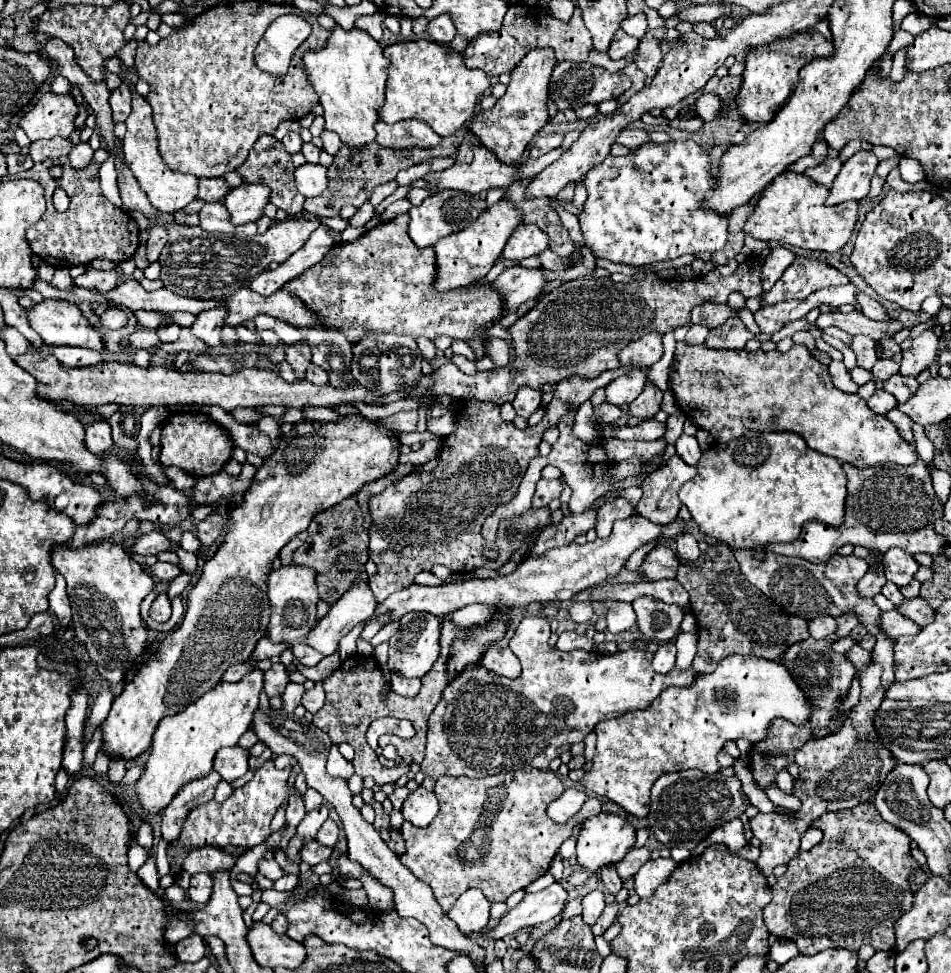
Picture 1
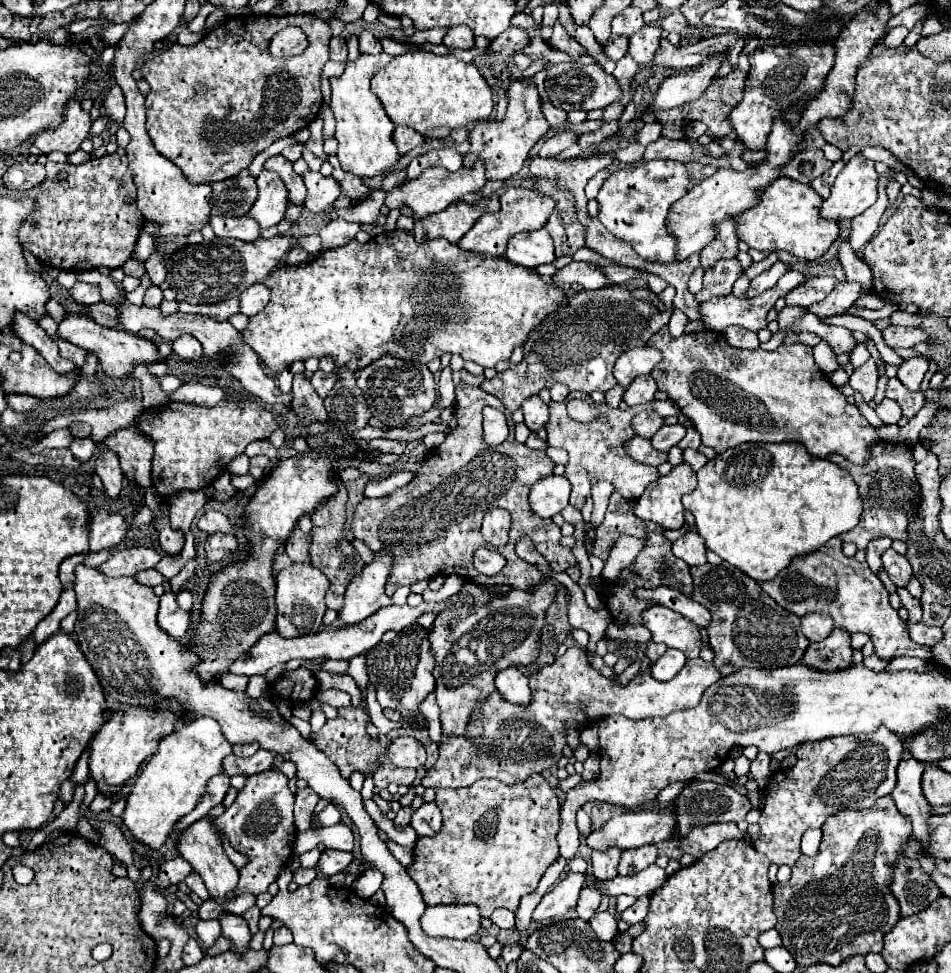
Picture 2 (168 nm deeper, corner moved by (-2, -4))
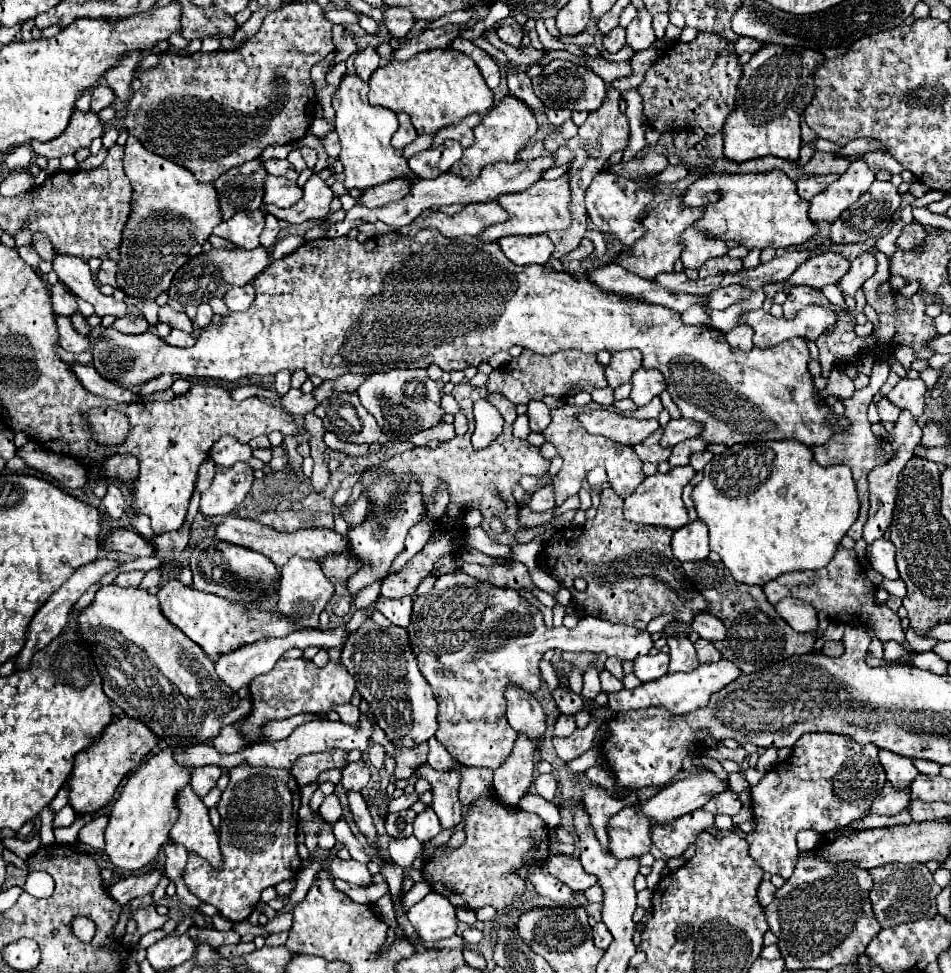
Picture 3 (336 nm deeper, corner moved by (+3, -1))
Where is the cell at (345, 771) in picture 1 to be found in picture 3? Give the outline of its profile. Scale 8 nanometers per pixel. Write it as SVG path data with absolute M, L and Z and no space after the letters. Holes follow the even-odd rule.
M358 760L358 762L350 762L348 766L344 766L342 770L342 786L346 790L364 790L370 782L370 768L364 760Z

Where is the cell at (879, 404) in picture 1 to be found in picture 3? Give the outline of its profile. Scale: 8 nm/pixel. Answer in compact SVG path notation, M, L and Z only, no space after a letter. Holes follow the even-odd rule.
M882 398L878 404L878 414L880 414L880 422L896 422L900 416L900 408L894 408L894 404L888 398Z

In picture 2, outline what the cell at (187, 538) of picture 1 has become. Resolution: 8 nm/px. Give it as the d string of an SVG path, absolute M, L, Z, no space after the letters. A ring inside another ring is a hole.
M181 491L175 497L169 497L171 525L183 533L189 531L205 503L207 503L205 491Z

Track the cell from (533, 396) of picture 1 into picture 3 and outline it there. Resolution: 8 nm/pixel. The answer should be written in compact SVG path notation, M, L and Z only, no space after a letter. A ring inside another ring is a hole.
M532 400L532 404L528 404L528 418L532 432L542 432L550 424L550 410L544 402Z

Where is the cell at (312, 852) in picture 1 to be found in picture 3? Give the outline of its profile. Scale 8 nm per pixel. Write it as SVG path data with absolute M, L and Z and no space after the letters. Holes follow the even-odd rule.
M336 856L336 858L330 860L328 872L330 872L332 878L342 878L342 880L358 884L358 886L372 884L372 874L368 872L366 864L360 864L356 860L340 860Z

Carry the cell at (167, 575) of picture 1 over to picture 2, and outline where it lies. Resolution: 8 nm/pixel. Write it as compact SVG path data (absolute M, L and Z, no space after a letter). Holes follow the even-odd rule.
M145 569L145 571L137 573L137 575L135 575L135 581L137 581L137 583L141 583L141 585L147 585L147 587L155 587L155 585L165 583L163 575L161 575L161 573L157 573L155 569Z

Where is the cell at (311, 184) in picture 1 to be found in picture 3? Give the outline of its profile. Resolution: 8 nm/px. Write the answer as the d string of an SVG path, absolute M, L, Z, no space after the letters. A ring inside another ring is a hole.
M312 174L308 178L308 182L304 184L304 196L298 204L294 204L288 210L280 210L280 208L268 208L268 214L274 214L280 220L288 220L294 224L300 224L304 220L318 220L318 218L326 218L330 214L330 202L334 198L334 192L326 186L326 182L318 176Z

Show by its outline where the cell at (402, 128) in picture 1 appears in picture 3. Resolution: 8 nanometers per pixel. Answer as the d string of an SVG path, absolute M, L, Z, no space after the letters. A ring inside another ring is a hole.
M398 114L398 122L400 122L400 126L398 126L398 132L392 138L392 146L396 150L404 150L408 144L412 144L416 140L418 134L416 134L416 130L414 130L408 114Z

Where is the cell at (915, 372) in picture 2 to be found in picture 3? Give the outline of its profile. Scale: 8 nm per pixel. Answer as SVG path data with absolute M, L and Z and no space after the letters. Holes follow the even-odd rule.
M902 378L888 394L888 400L894 402L902 410L910 410L914 416L920 416L924 410L924 394L926 394L926 384L916 378Z

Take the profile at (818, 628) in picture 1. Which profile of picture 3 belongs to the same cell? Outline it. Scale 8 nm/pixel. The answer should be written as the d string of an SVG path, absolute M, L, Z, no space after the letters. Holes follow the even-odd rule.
M784 598L776 604L776 610L796 632L806 634L816 632L818 628L818 612L810 604L804 604L802 600Z

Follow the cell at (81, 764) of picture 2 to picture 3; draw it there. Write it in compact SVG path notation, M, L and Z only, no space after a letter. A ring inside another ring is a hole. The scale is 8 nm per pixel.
M68 782L64 784L64 788L60 788L60 792L56 794L56 798L50 802L50 808L54 810L54 812L58 812L60 808L64 808L68 804Z

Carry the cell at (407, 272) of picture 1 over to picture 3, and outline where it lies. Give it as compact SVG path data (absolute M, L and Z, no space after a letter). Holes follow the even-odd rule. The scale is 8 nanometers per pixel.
M420 230L416 236L406 236L406 234L400 234L400 232L388 232L388 234L380 234L380 236L368 238L364 244L358 242L358 240L352 240L348 236L344 236L344 238L318 238L318 240L304 242L296 252L292 252L292 254L280 258L280 260L272 260L270 266L260 276L256 276L252 286L256 288L256 300L252 302L252 306L246 312L230 312L226 318L214 316L210 326L200 334L200 338L196 340L196 344L192 348L174 348L174 346L166 344L164 340L160 340L150 330L146 330L146 332L142 332L138 336L130 336L130 334L118 332L114 328L106 328L100 334L100 338L98 338L98 342L96 342L94 350L92 350L92 356L94 356L92 364L94 364L96 372L100 376L104 376L106 380L116 382L120 386L144 384L150 378L156 378L160 374L180 374L180 376L196 376L196 378L206 376L206 378L218 378L218 380L234 382L238 378L254 376L254 374L258 374L258 376L276 374L276 372L280 372L284 368L290 370L290 372L292 370L306 370L308 374L318 374L322 380L332 380L332 378L338 378L338 376L348 374L348 372L370 374L370 372L384 372L384 370L392 370L392 368L428 368L430 364L438 364L446 372L450 372L450 370L464 370L468 366L478 366L482 362L488 362L488 358L492 354L496 354L500 350L510 350L514 344L518 344L518 346L522 346L522 348L526 348L530 352L536 352L536 354L556 354L558 350L566 350L566 348L578 348L578 350L582 350L586 354L600 352L604 348L610 350L610 352L638 348L644 354L644 368L658 370L658 372L664 374L666 390L670 392L672 400L680 408L682 418L696 420L702 426L700 438L706 440L708 444L732 446L732 444L750 442L750 440L796 438L802 444L806 444L808 448L812 448L812 446L826 444L832 438L832 434L844 432L844 428L848 428L848 418L846 416L836 416L834 424L828 422L828 418L834 416L834 414L832 414L832 408L826 404L826 400L818 396L820 392L816 390L814 380L812 380L812 376L808 372L810 350L808 350L806 338L798 336L798 338L786 340L784 344L780 344L776 348L770 348L770 350L752 348L750 352L744 352L740 348L732 348L724 340L724 332L720 332L720 330L716 330L712 326L686 326L686 324L680 322L680 314L676 314L676 312L672 312L672 310L668 310L664 306L650 306L650 304L642 304L642 302L634 302L634 300L622 300L618 294L602 292L598 286L594 286L586 278L574 278L574 276L570 276L566 272L556 272L556 270L544 268L540 264L516 266L514 262L510 262L504 256L502 248L496 242L494 244L484 244L484 242L480 242L474 236L444 238L436 230Z

